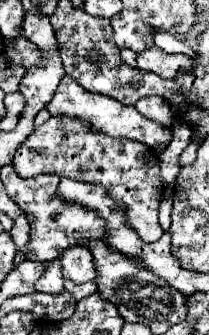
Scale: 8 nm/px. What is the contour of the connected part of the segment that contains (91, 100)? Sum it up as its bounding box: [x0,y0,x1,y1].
[46,76,172,148]

